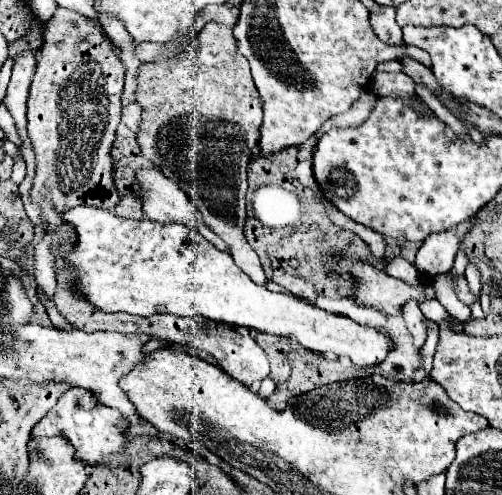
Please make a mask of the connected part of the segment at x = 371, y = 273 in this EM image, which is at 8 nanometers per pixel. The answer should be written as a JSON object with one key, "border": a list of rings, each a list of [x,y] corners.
{"border":[[[356,262],[350,272],[358,280],[354,300],[358,304],[372,306],[384,314],[400,314],[402,304],[412,298],[418,302],[422,302],[426,298],[434,298],[432,282],[426,282],[426,278],[424,278],[422,286],[416,288],[416,286],[396,280],[396,278],[384,274],[382,270],[376,270],[374,266],[362,264],[362,262]]]}

